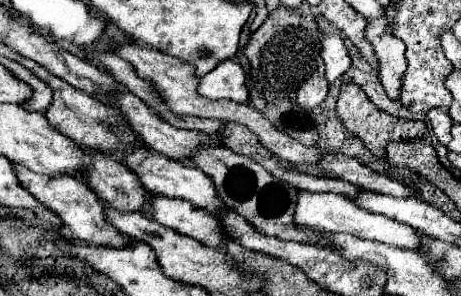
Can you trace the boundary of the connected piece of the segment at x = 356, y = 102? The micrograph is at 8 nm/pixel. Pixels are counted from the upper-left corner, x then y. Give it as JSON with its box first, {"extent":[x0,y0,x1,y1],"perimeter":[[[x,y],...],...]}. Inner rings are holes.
{"extent":[336,82,426,158],"perimeter":[[[352,82],[342,84],[336,112],[342,118],[344,126],[350,132],[354,132],[358,138],[362,138],[366,148],[370,152],[374,152],[378,158],[384,158],[386,144],[392,140],[414,140],[414,138],[420,138],[426,134],[426,124],[422,120],[402,120],[402,118],[394,118],[382,110],[376,110],[376,106],[368,100],[368,96],[362,92],[362,88]]]}

